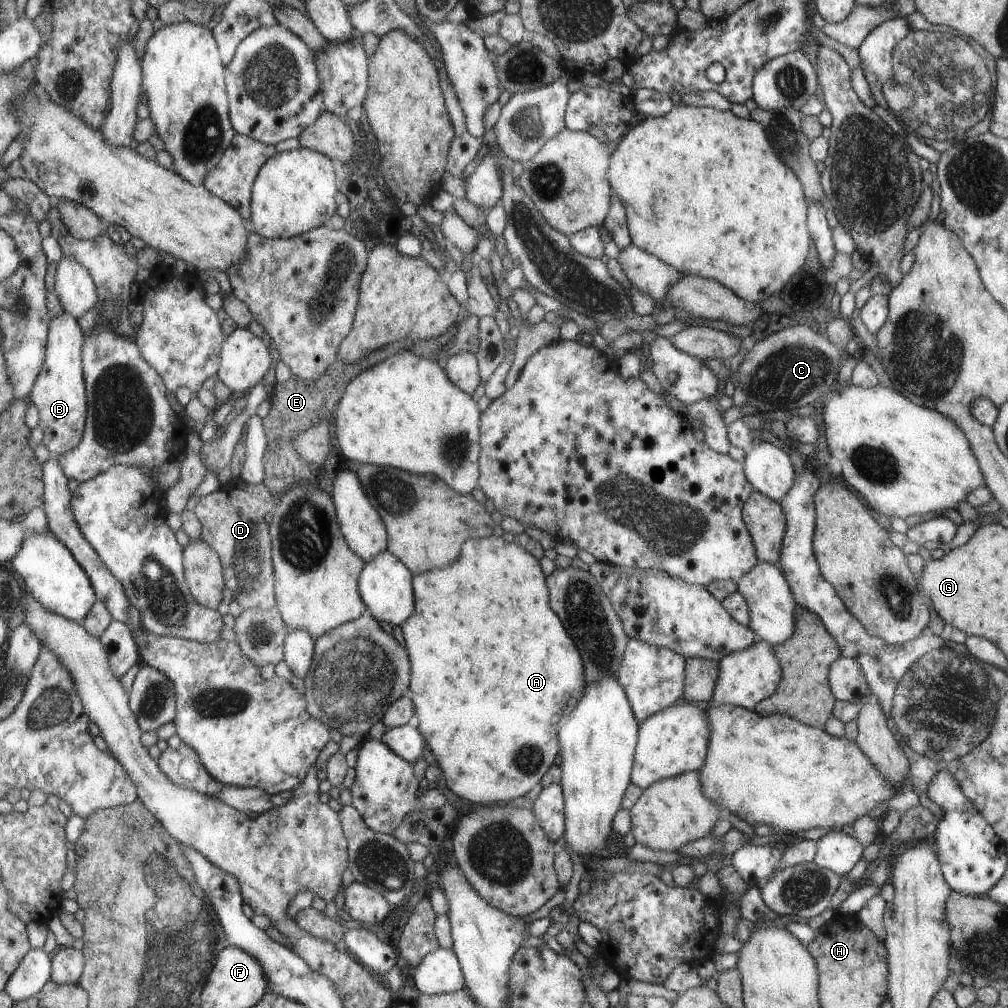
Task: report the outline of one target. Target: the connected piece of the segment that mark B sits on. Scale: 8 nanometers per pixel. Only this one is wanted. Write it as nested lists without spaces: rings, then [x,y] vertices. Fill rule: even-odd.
[[[62,308],[62,314],[52,320],[48,336],[46,363],[31,392],[31,400],[39,410],[38,426],[44,432],[44,446],[52,455],[61,456],[82,443],[88,417],[88,390],[83,366],[85,332],[79,319]]]

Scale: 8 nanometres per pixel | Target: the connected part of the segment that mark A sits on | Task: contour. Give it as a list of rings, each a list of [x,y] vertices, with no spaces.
[[[489,535],[481,540],[467,540],[463,544],[463,552],[459,552],[459,560],[455,560],[445,570],[433,570],[419,576],[413,576],[413,591],[415,612],[411,620],[401,626],[407,652],[411,652],[411,676],[409,688],[414,713],[418,716],[418,729],[426,742],[438,767],[442,770],[446,787],[459,799],[473,804],[506,804],[509,800],[523,796],[529,788],[533,788],[539,778],[549,770],[557,752],[560,751],[557,730],[565,724],[569,712],[583,696],[587,686],[583,678],[581,657],[573,641],[561,624],[561,620],[551,612],[547,604],[546,578],[537,564],[537,559],[531,556],[515,543],[507,543],[501,537]]]

